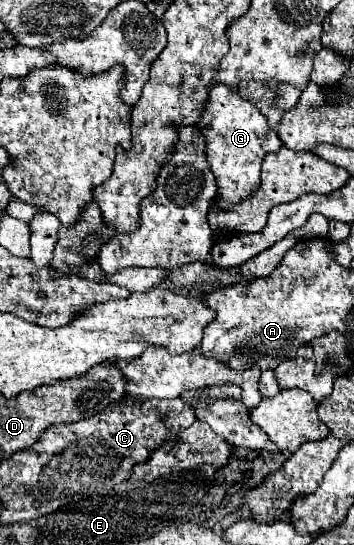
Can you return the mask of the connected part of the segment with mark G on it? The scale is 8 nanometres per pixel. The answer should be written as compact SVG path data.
M221 83L209 91L209 101L199 121L199 129L207 141L207 161L217 179L215 205L231 209L257 191L263 157L269 151L277 151L277 147L283 143L277 139L277 133L267 125L267 119L261 115L261 111L257 111L257 107L243 101L235 89Z

